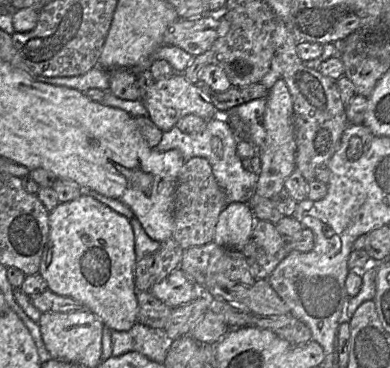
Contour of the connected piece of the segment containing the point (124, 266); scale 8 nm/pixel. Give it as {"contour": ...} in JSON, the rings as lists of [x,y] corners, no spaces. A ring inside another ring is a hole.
{"contour":[[[82,194],[72,201],[59,202],[49,212],[49,233],[40,261],[39,275],[46,281],[47,289],[78,301],[112,331],[128,331],[137,322],[138,302],[134,283],[136,260],[130,220],[95,198]]]}

